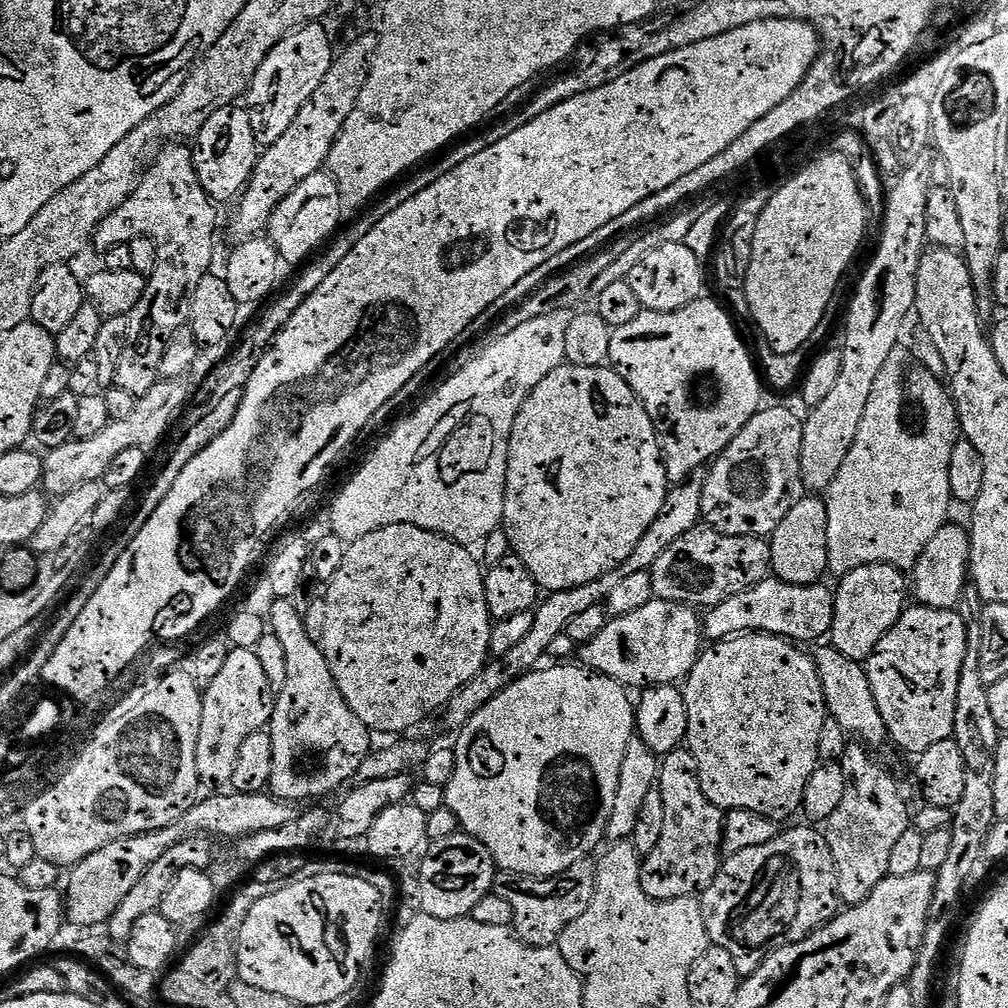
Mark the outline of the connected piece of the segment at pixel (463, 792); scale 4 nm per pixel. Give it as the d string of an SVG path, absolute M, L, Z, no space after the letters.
M560 662L555 666L556 668L544 668L533 670L526 673L524 676L518 677L504 690L500 691L498 695L493 697L490 701L482 706L481 710L470 721L462 727L457 735L457 742L454 743L453 752L455 754L454 775L450 778L444 790L445 807L454 814L454 818L458 818L460 828L469 836L473 836L478 842L482 842L482 846L486 846L486 850L490 850L492 861L495 862L497 869L500 872L512 872L516 876L527 876L529 878L543 878L545 876L557 876L566 870L570 870L570 866L574 866L574 862L579 860L587 860L593 855L592 851L596 847L599 849L605 843L608 835L608 823L610 822L610 810L614 806L614 798L618 794L618 774L622 774L622 758L626 755L626 742L630 742L636 730L636 709L634 707L634 700L627 696L629 693L626 691L625 685L619 684L616 680L611 680L608 676L603 676L597 672L591 672L589 668L585 668L576 662Z

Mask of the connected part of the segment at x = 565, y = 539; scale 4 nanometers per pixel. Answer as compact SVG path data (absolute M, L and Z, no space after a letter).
M565 362L558 370L546 374L546 378L538 382L538 386L534 386L534 390L518 410L518 418L514 418L514 430L510 434L508 443L502 530L508 535L511 555L517 556L522 566L530 570L530 574L545 593L570 590L594 582L626 562L626 558L634 552L634 546L642 542L642 534L646 534L646 530L650 530L651 524L658 518L659 511L662 510L668 497L669 487L668 475L664 469L664 457L660 454L660 440L656 436L656 427L650 422L650 414L646 414L634 390L630 390L630 386L626 386L624 379L610 366L591 368Z

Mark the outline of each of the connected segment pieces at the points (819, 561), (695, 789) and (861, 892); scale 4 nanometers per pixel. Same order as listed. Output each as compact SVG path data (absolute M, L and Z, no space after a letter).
M805 495L805 500L797 499L792 508L778 522L778 530L774 530L770 537L772 550L771 575L782 582L791 584L815 584L825 579L828 572L828 506L819 495Z
M687 747L675 748L660 760L658 800L664 817L660 820L660 837L643 857L640 865L642 890L652 900L673 900L696 896L714 882L722 863L722 834L725 809L714 806L702 794L698 762Z
M857 747L857 752L848 752L842 757L844 772L848 775L848 796L844 810L841 810L832 817L830 827L826 835L830 854L834 854L834 866L838 870L839 894L841 901L852 907L858 905L869 897L878 882L882 882L889 875L890 854L893 847L906 834L910 827L910 810L900 793L900 784L875 760L873 753L867 747Z

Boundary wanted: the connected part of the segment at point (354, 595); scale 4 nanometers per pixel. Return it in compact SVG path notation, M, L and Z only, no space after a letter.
M395 524L394 526L386 526L382 530L374 530L370 534L366 534L362 538L351 541L344 549L344 557L342 558L342 564L340 569L334 578L327 581L326 588L328 588L328 600L323 601L324 613L326 614L326 630L324 631L324 639L322 641L322 647L324 650L324 657L326 662L330 666L330 674L334 674L334 682L338 682L338 690L342 690L342 698L346 698L346 702L350 706L350 710L354 710L354 714L358 717L362 723L369 728L373 733L379 734L379 732L398 732L394 734L404 734L407 728L416 728L423 722L427 716L432 716L441 711L456 692L462 690L464 686L472 678L474 678L484 665L490 660L490 653L488 647L490 646L490 634L492 633L492 625L494 623L490 610L486 606L486 590L484 589L484 572L482 571L482 564L479 559L476 560L471 556L469 549L462 544L456 544L453 540L447 540L444 536L439 536L436 532L427 532L422 530L418 526L413 524Z

